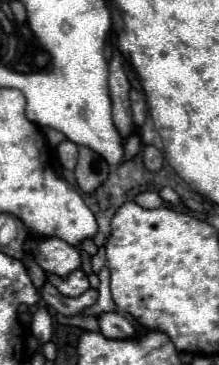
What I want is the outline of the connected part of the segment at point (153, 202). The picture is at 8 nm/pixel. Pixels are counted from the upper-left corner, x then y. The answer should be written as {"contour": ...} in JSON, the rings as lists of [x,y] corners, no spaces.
{"contour":[[[155,191],[139,193],[139,195],[135,197],[135,201],[137,201],[141,207],[161,207],[161,205],[163,205],[163,199],[161,199],[159,193],[155,193]]]}

